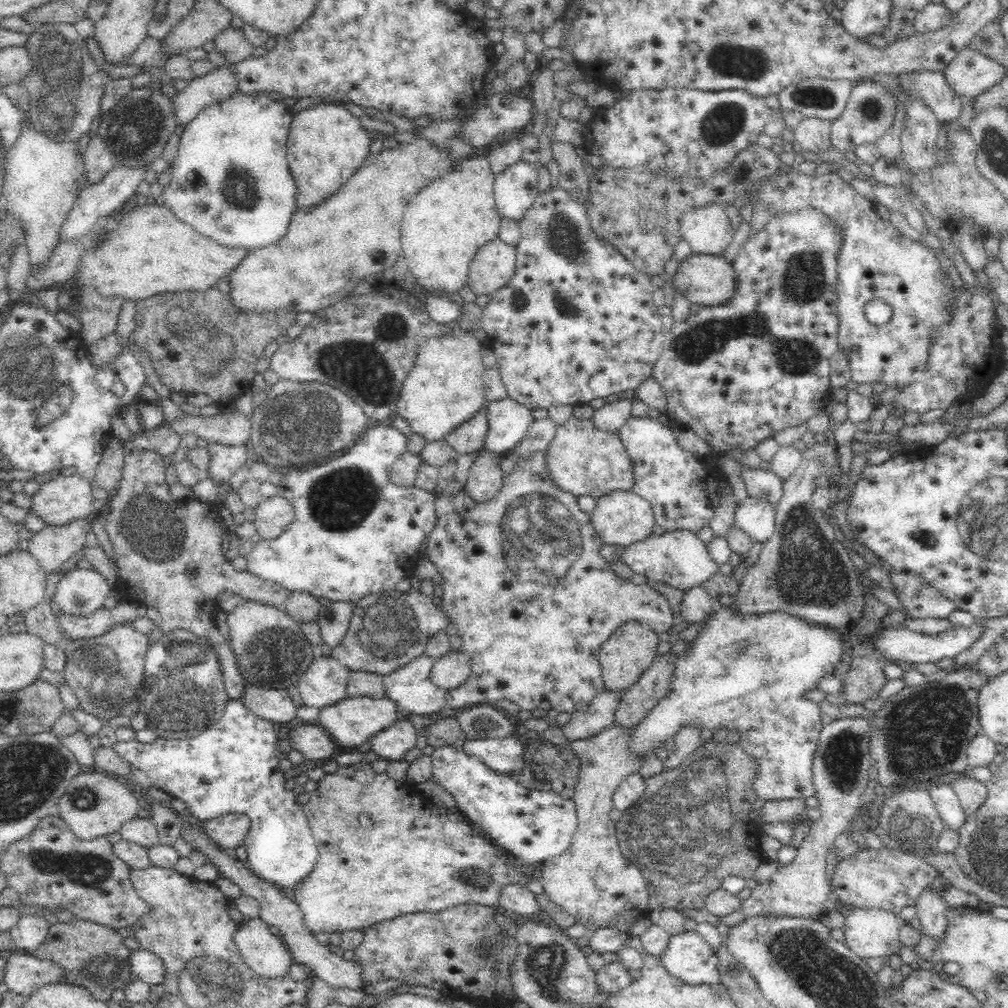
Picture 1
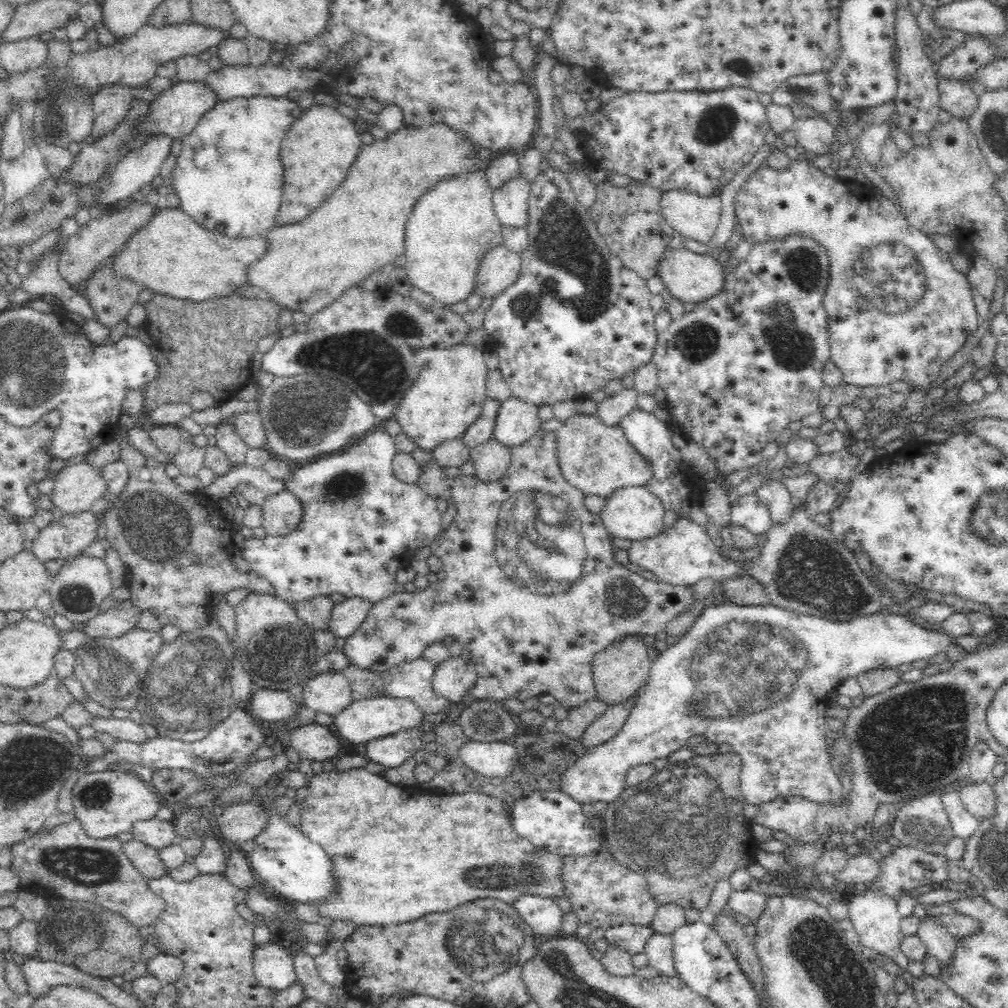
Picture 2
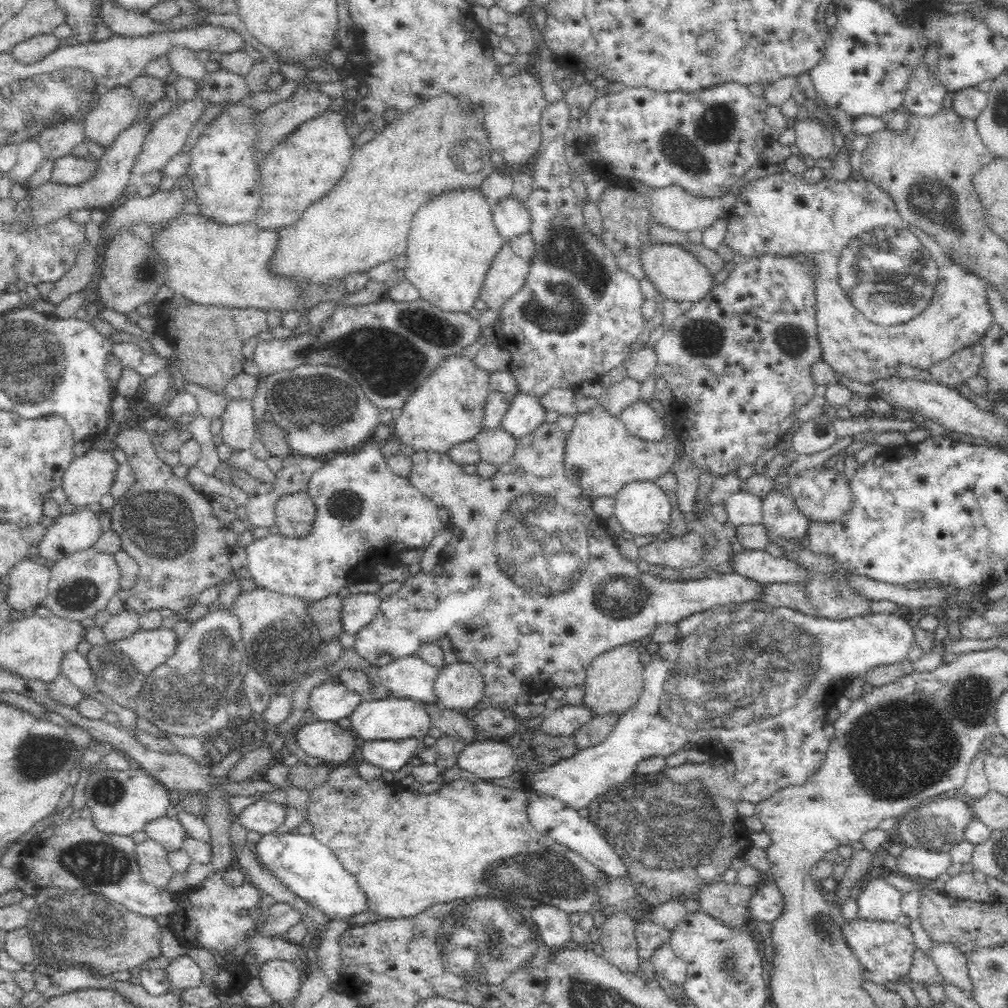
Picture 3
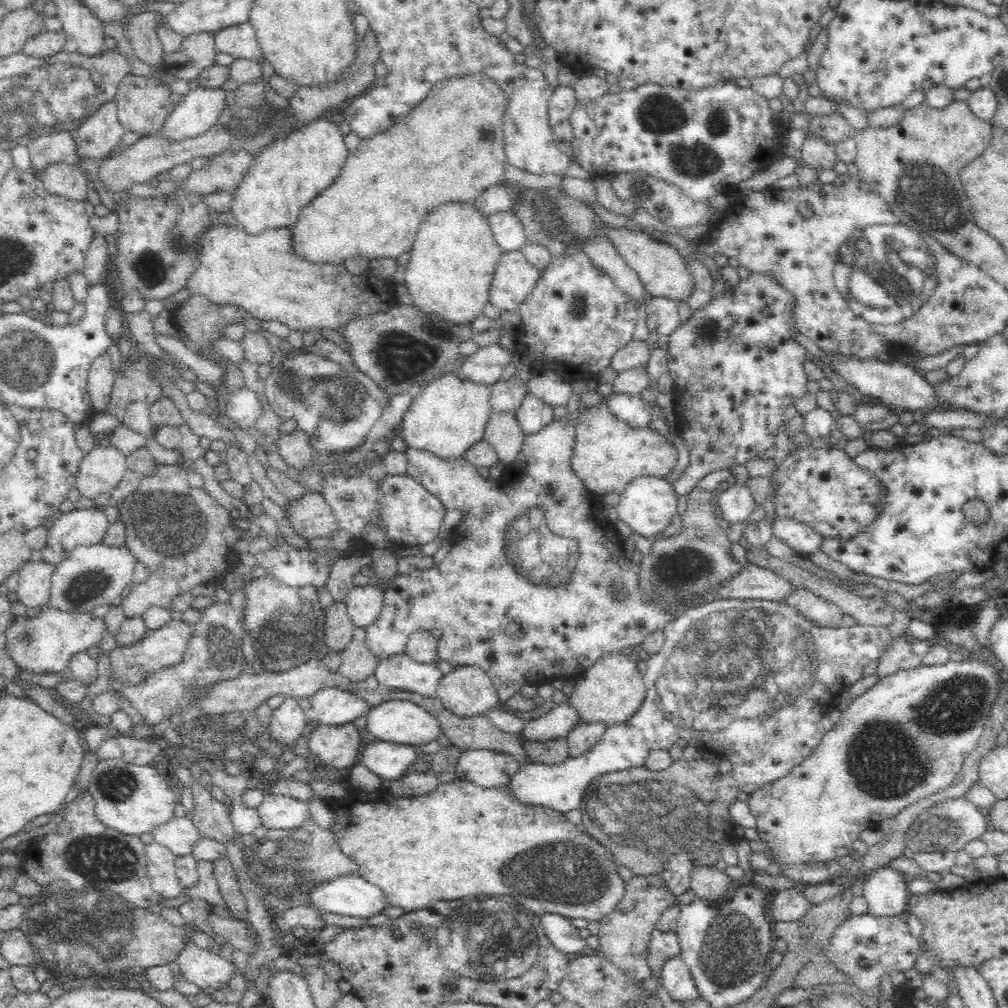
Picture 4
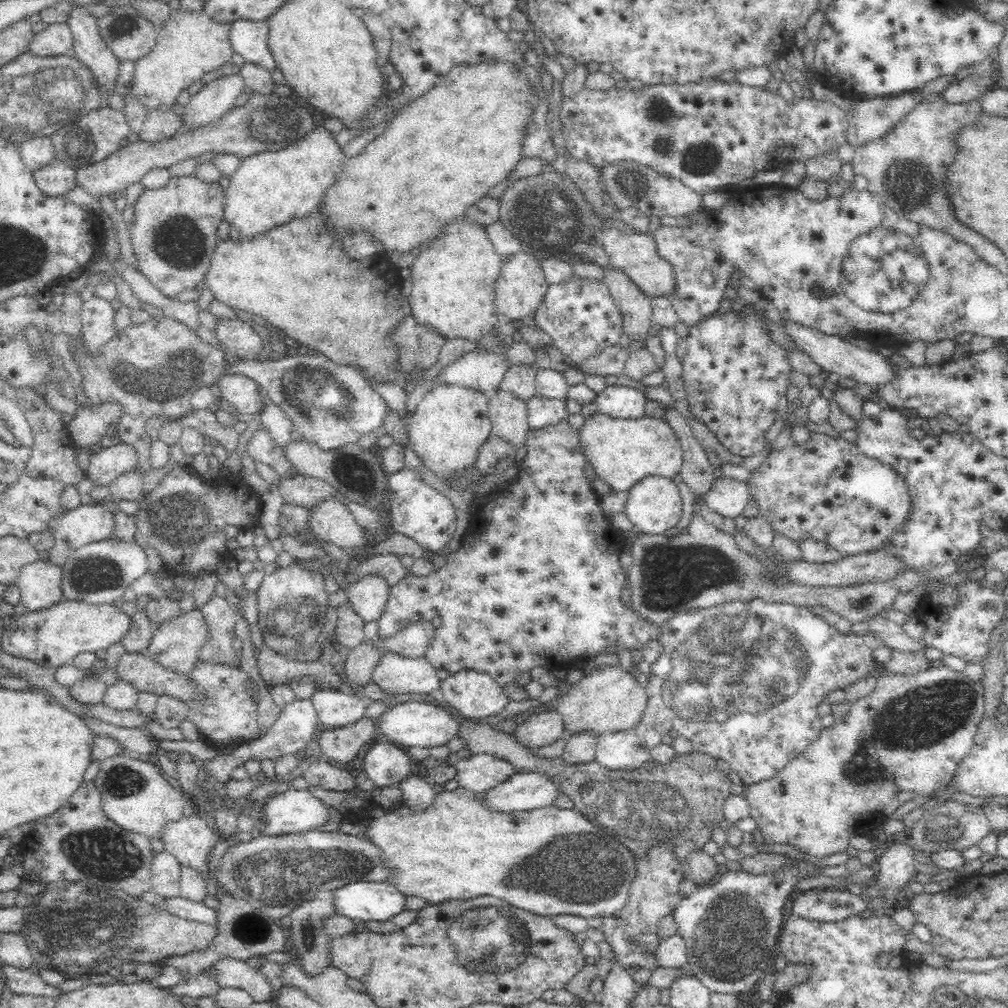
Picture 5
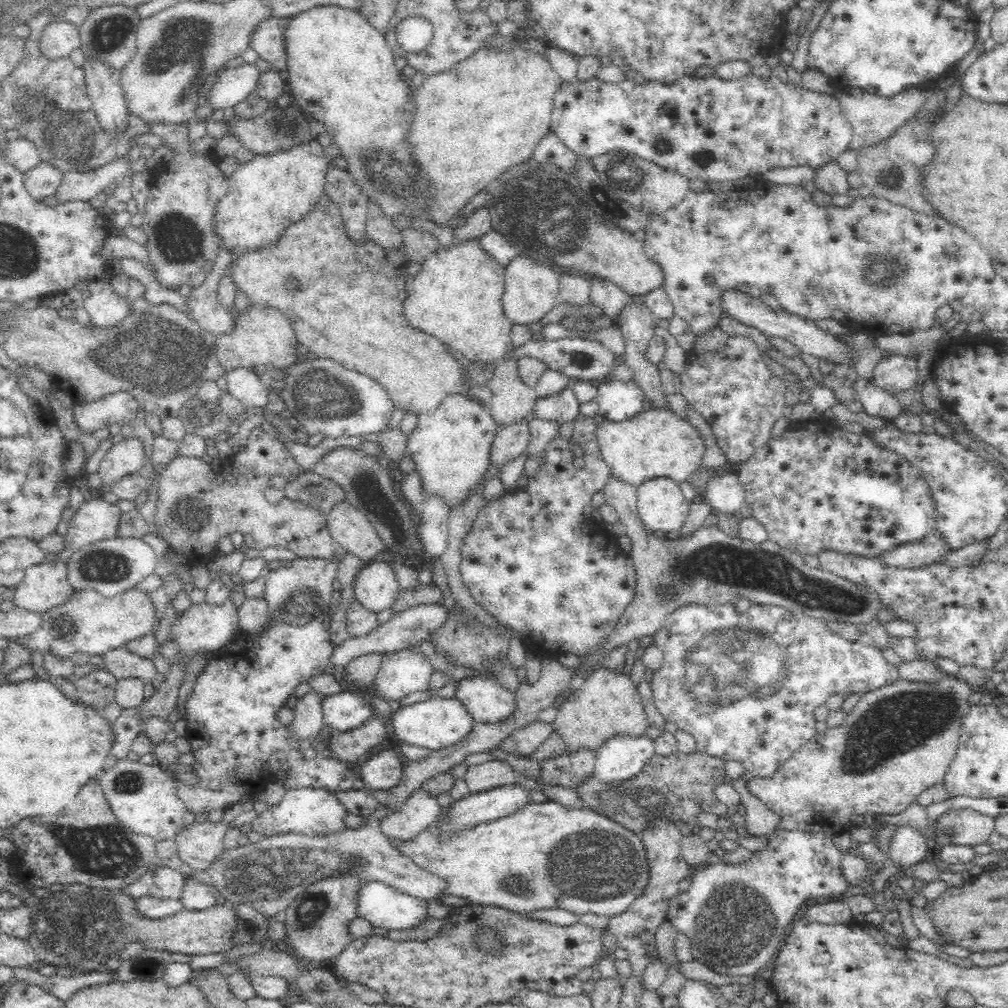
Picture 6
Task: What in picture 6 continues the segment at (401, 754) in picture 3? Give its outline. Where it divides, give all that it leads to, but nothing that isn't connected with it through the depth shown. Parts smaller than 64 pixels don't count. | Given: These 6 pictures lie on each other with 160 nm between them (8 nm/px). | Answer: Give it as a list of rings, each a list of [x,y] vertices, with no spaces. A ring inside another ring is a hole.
[[[382,750],[362,764],[357,775],[373,788],[373,791],[388,791],[400,782],[403,765],[396,751]]]

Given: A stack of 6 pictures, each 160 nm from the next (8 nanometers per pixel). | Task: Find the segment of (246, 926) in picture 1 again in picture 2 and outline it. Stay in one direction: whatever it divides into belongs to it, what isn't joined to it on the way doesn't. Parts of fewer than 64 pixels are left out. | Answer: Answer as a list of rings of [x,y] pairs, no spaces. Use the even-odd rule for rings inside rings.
[[[277,936],[266,943],[256,944],[252,952],[253,973],[259,986],[284,993],[288,986],[298,982],[294,960],[286,947],[278,942]]]

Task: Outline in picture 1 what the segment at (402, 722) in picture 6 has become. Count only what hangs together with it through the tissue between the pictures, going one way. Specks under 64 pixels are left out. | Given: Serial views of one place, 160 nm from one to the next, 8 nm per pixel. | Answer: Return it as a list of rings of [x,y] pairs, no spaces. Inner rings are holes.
[[[356,696],[342,698],[340,702],[332,704],[332,706],[322,706],[318,712],[316,724],[326,729],[333,740],[338,744],[348,747],[357,747],[359,744],[366,742],[380,730],[384,730],[392,726],[394,722],[398,722],[400,718],[407,715],[396,710],[396,703],[392,702],[388,697],[384,696],[379,699],[373,699],[369,696]]]

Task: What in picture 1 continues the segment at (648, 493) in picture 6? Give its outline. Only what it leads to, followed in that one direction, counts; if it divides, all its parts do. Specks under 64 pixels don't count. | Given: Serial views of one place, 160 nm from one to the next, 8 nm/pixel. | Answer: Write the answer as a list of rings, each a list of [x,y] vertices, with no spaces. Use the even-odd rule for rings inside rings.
[[[620,490],[597,498],[596,507],[589,514],[589,518],[594,528],[594,533],[597,534],[602,545],[624,548],[649,538],[652,527],[655,524],[653,511],[648,502],[644,501],[642,497],[638,497],[638,494],[634,494],[634,492],[622,492]]]

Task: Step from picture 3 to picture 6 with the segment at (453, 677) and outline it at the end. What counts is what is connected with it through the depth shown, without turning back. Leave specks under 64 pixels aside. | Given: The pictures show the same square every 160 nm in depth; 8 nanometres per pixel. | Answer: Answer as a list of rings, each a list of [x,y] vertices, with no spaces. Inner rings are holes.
[[[468,676],[456,681],[454,699],[462,702],[476,723],[500,722],[516,706],[515,693],[506,690],[495,676]]]

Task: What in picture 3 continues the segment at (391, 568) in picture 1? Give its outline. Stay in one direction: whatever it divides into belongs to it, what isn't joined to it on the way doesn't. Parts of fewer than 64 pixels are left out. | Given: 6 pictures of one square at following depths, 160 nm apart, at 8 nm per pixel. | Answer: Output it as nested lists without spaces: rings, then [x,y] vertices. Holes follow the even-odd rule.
[[[366,443],[353,454],[338,454],[311,475],[307,494],[317,514],[310,533],[303,538],[291,538],[268,533],[246,546],[247,569],[258,587],[306,602],[320,600],[329,594],[338,594],[361,580],[373,580],[373,570],[378,564],[401,565],[400,555],[409,549],[428,547],[442,527],[439,507],[424,497],[407,478],[392,473],[387,454],[378,444]]]

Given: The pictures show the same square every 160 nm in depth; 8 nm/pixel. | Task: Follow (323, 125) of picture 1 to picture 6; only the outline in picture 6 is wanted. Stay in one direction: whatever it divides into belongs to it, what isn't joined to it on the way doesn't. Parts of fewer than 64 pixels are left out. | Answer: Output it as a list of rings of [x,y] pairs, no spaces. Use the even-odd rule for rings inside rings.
[[[318,139],[295,145],[290,150],[278,151],[264,155],[256,155],[252,159],[240,163],[228,178],[227,193],[215,208],[215,231],[221,244],[228,250],[258,250],[274,244],[280,234],[291,224],[298,222],[313,210],[319,199],[325,194],[326,175],[333,166],[333,156],[325,152]]]

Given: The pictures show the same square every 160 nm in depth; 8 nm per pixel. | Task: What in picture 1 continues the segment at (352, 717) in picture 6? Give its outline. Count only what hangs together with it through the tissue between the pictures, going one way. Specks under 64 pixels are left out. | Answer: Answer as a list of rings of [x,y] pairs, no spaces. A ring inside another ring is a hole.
[[[331,654],[314,657],[296,684],[303,704],[320,709],[346,698],[349,671]]]

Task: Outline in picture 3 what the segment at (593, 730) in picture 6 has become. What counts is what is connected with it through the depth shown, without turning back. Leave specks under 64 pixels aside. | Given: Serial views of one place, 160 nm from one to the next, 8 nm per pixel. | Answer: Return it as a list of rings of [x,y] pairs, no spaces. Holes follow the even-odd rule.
[[[637,643],[617,646],[594,657],[587,666],[583,704],[593,710],[594,716],[606,712],[620,716],[638,702],[643,691],[645,665],[640,661],[640,652],[636,647]]]

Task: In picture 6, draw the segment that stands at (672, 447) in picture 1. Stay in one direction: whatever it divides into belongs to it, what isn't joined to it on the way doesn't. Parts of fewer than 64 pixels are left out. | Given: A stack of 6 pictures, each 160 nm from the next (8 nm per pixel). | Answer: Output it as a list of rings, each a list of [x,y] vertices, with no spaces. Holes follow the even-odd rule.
[[[603,379],[597,382],[595,399],[599,406],[598,414],[612,422],[622,422],[643,410],[645,394],[634,381]]]

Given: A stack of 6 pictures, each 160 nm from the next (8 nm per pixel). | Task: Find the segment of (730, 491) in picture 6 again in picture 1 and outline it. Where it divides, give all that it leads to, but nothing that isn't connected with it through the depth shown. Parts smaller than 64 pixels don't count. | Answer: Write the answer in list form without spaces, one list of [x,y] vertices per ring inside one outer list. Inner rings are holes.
[[[747,497],[736,508],[734,527],[744,531],[752,541],[764,543],[776,528],[775,508],[762,499]]]

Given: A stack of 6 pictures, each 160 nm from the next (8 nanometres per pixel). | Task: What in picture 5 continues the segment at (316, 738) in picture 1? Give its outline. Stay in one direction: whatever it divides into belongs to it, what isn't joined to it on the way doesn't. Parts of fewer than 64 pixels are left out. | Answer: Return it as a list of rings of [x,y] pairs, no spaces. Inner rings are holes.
[[[366,717],[340,728],[324,728],[318,740],[322,757],[329,762],[349,763],[357,757],[364,744],[380,738],[376,731],[376,721]]]

